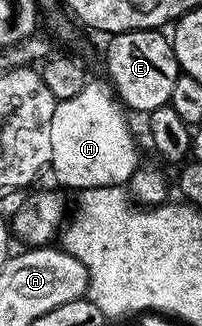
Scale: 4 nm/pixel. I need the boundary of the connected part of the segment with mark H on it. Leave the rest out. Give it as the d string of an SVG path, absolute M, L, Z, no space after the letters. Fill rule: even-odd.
M88 81L85 89L77 93L77 97L60 99L53 113L52 143L53 153L50 170L55 170L55 179L60 188L75 187L76 192L87 191L90 187L117 187L126 184L133 177L135 168L140 166L141 152L135 144L131 132L131 123L126 119L120 100L113 94L106 82Z

